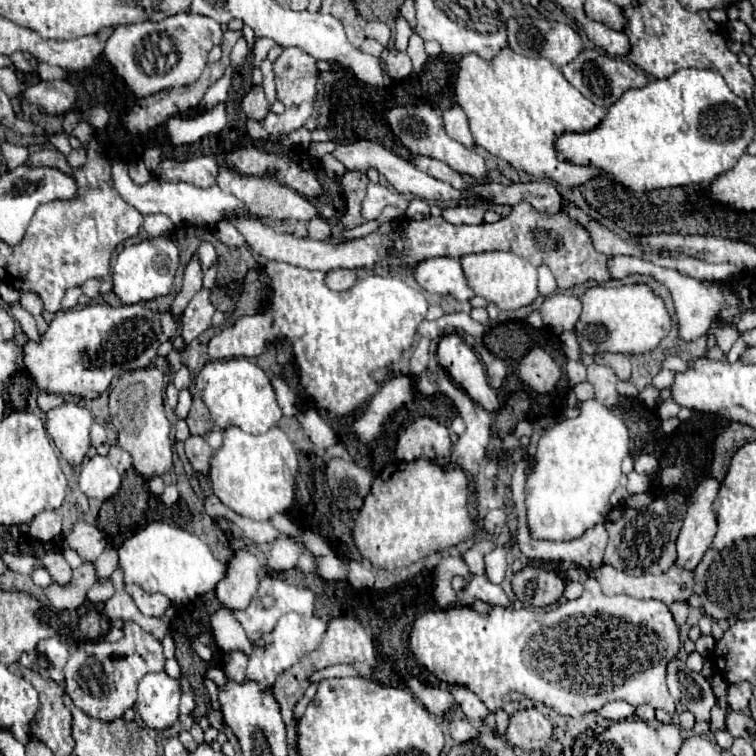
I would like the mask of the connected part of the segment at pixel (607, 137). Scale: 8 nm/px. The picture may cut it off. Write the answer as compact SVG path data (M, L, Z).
M684 68L684 70L678 70L674 72L670 78L664 78L664 80L652 80L650 84L646 84L644 88L634 88L634 90L626 90L622 94L620 100L616 100L604 120L594 128L594 130L588 130L588 132L564 132L556 138L556 154L560 160L566 160L566 162L572 162L572 164L578 164L578 166L596 166L600 168L602 172L614 176L614 180L618 184L622 184L624 188L632 190L632 192L648 192L648 190L656 190L656 188L674 188L674 186L690 186L690 184L708 184L710 180L714 180L714 176L722 174L722 172L728 172L730 168L734 168L734 164L738 162L738 158L746 152L746 146L752 142L752 136L754 136L754 122L752 122L752 114L750 114L750 108L746 104L746 100L738 98L724 82L724 78L714 72L714 70L698 70L698 68Z

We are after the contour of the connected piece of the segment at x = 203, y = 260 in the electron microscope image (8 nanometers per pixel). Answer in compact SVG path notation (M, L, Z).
M206 242L206 244L200 248L200 252L198 252L198 260L200 260L202 270L208 270L210 266L214 266L214 264L216 264L216 252L214 252L212 244L208 244L208 242Z

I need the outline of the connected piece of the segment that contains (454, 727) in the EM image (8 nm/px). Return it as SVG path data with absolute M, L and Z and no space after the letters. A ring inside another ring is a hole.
M456 718L456 720L450 722L450 736L458 744L468 742L468 740L478 736L478 726L472 720L468 720L468 718Z

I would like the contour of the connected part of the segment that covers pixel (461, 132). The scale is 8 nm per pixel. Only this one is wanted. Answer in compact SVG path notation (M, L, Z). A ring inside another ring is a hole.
M448 108L444 112L444 128L450 138L458 140L464 146L470 146L470 148L474 146L474 138L468 128L468 118L462 112L462 108Z

